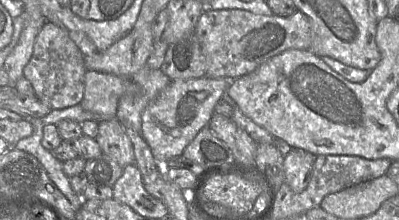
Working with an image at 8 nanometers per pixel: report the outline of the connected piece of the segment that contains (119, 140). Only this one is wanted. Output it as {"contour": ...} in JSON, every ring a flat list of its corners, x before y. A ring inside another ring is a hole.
{"contour":[[117,119,103,120,98,123,96,141,102,153,122,168,135,163,132,143]]}

